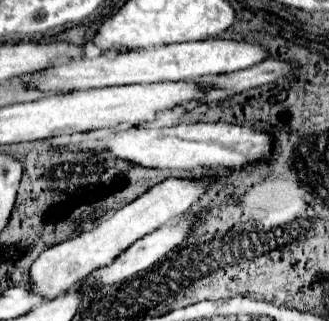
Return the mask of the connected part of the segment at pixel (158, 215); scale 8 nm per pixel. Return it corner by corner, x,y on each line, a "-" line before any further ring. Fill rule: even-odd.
177,178
165,180
157,186
153,186
151,190
147,190
143,196
139,196
131,204
119,208
111,218
103,220
93,230
83,232
73,240
51,246
31,266
33,290
43,294
45,298
57,298
57,296
65,294
67,290
75,288
79,284
79,280
83,280
89,272
93,272
99,266
111,264
121,254
121,250
131,246
135,240
173,222
175,218
183,216
193,206
193,202
197,202
201,198
201,194
207,190
209,184
211,184
209,180
199,180
199,182
177,180

